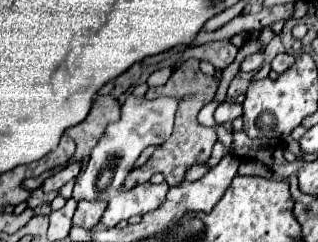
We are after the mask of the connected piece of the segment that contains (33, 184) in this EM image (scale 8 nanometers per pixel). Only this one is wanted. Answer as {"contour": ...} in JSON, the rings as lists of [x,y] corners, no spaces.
{"contour":[[[65,166],[56,167],[56,169],[52,169],[51,171],[46,171],[43,174],[39,175],[38,177],[28,178],[23,181],[22,187],[28,189],[29,191],[36,190],[42,185],[42,183],[46,178],[48,178],[50,175],[53,175],[54,173],[57,173],[64,167]]]}

